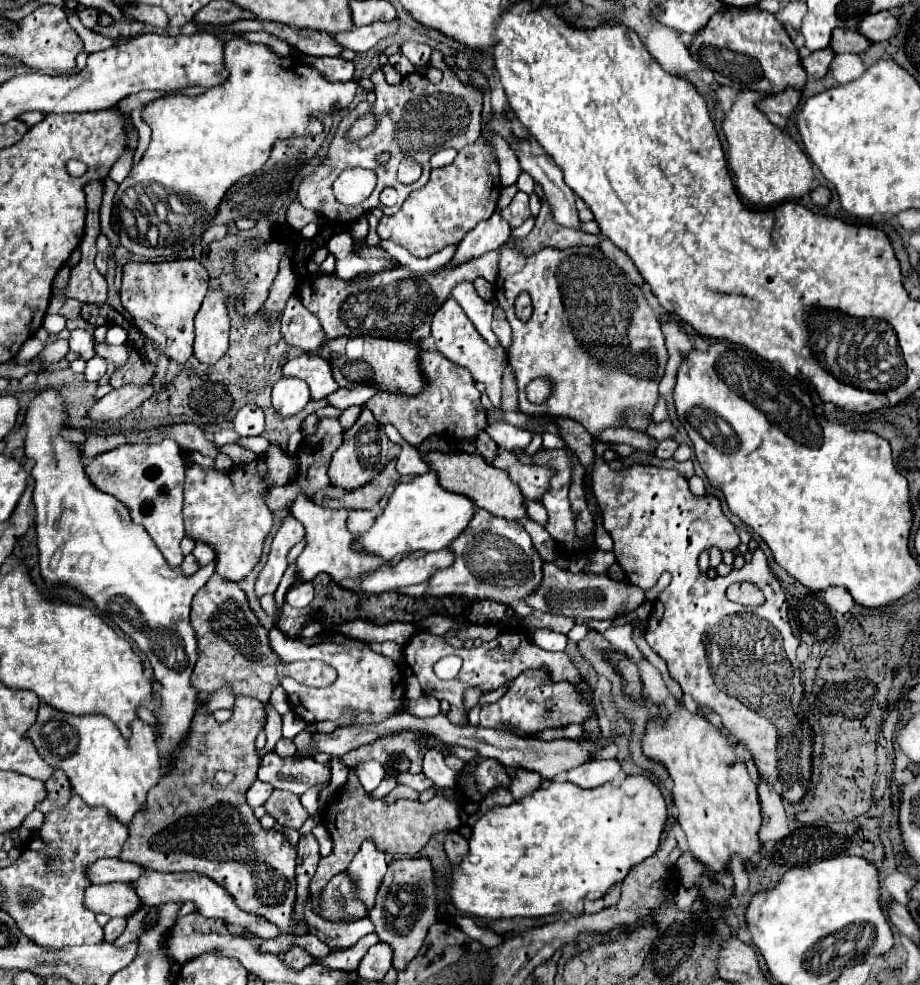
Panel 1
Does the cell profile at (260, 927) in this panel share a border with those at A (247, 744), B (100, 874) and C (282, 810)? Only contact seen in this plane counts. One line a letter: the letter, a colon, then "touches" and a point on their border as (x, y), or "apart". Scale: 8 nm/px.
A: touches (224, 890)
B: touches (138, 878)
C: apart

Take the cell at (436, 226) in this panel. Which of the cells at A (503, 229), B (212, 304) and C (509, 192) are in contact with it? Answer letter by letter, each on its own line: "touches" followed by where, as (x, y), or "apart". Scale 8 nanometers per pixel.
A: touches (475, 226)
B: apart
C: touches (497, 199)

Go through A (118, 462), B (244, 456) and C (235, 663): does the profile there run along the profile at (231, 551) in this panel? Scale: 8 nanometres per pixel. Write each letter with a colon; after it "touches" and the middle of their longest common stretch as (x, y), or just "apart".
A: touches (183, 500)
B: touches (245, 464)
C: touches (226, 577)

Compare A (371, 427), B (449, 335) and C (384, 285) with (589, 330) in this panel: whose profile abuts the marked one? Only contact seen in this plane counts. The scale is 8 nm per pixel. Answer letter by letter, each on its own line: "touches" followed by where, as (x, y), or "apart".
A: apart
B: touches (506, 356)
C: touches (498, 266)

